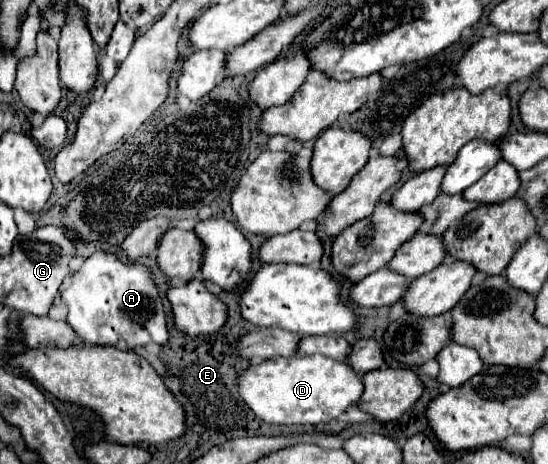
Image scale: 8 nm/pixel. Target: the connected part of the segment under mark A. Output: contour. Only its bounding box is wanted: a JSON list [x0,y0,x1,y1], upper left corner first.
[61,251,169,347]

